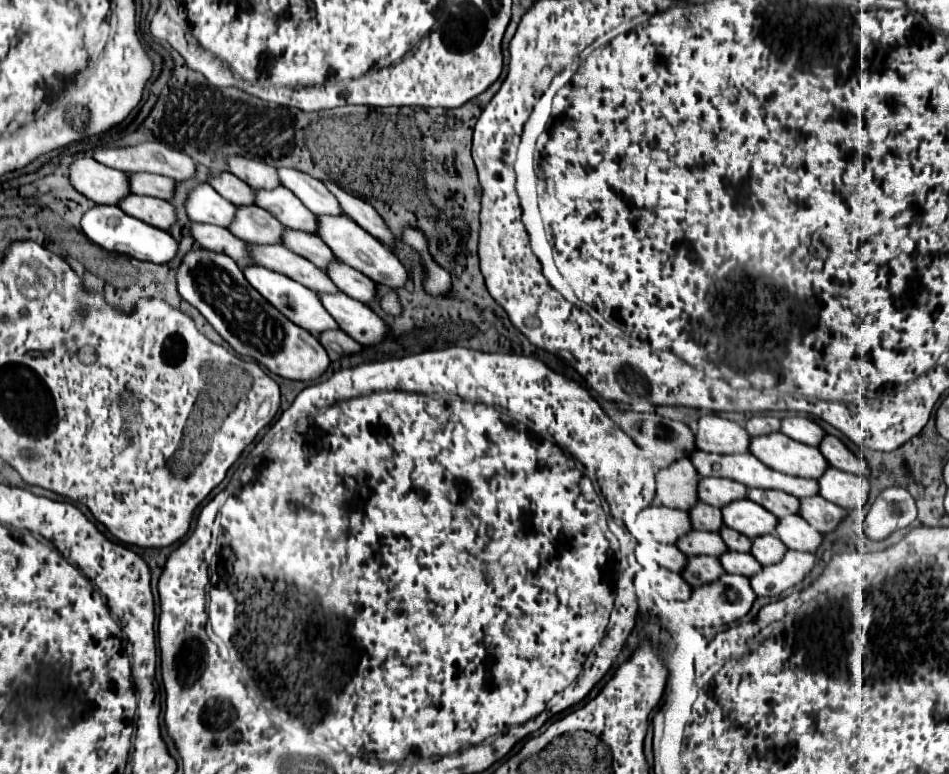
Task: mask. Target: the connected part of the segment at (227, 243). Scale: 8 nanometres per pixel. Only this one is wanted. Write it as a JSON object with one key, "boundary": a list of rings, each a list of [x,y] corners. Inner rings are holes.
{"boundary":[[[191,223],[191,235],[193,239],[211,251],[221,251],[231,255],[237,263],[253,263],[247,257],[247,243],[237,239],[229,229],[225,227],[211,227],[207,223]]]}

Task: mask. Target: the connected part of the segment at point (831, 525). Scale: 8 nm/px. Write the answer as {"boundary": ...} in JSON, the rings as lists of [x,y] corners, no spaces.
{"boundary":[[[813,495],[813,497],[803,497],[799,499],[801,507],[799,507],[799,515],[817,531],[821,533],[829,533],[835,529],[835,525],[839,525],[839,521],[847,515],[847,511],[827,499],[823,499],[821,495]]]}

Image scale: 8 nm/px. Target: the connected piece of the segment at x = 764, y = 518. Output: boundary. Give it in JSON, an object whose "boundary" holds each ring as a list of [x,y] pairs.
{"boundary":[[[749,499],[731,501],[721,509],[721,513],[723,513],[723,523],[727,527],[747,535],[749,539],[775,531],[777,517]]]}

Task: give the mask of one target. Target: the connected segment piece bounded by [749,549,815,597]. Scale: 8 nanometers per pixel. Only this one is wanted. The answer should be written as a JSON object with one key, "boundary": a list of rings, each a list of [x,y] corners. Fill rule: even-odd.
{"boundary":[[[785,551],[781,563],[765,565],[757,575],[753,575],[751,587],[757,595],[781,595],[785,589],[795,587],[813,569],[815,555],[805,551]]]}

